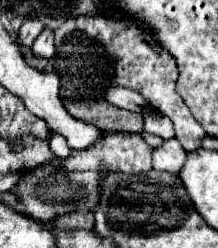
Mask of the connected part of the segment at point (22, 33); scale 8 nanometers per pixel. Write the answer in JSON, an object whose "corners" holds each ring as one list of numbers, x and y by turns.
{"corners":[[26,19,26,21,22,23,20,31,18,31,18,45,20,45,20,49,22,49,22,51,24,51,24,49,30,49,42,29,44,29,44,27,42,27,40,19]]}

